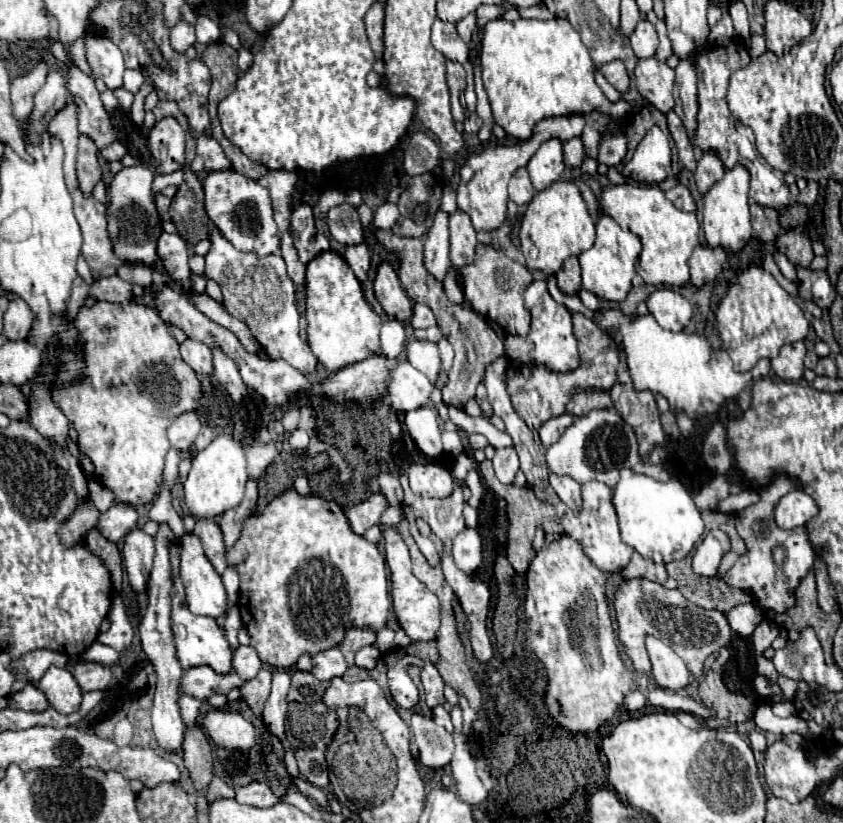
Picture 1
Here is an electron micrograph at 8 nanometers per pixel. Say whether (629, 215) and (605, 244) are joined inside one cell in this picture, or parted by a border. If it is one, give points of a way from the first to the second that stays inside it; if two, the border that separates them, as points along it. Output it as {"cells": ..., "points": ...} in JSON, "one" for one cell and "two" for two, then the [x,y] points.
{"cells":"two","points":[[601,214],[611,216],[622,229],[631,231],[639,237],[642,250],[636,263],[636,274]]}

